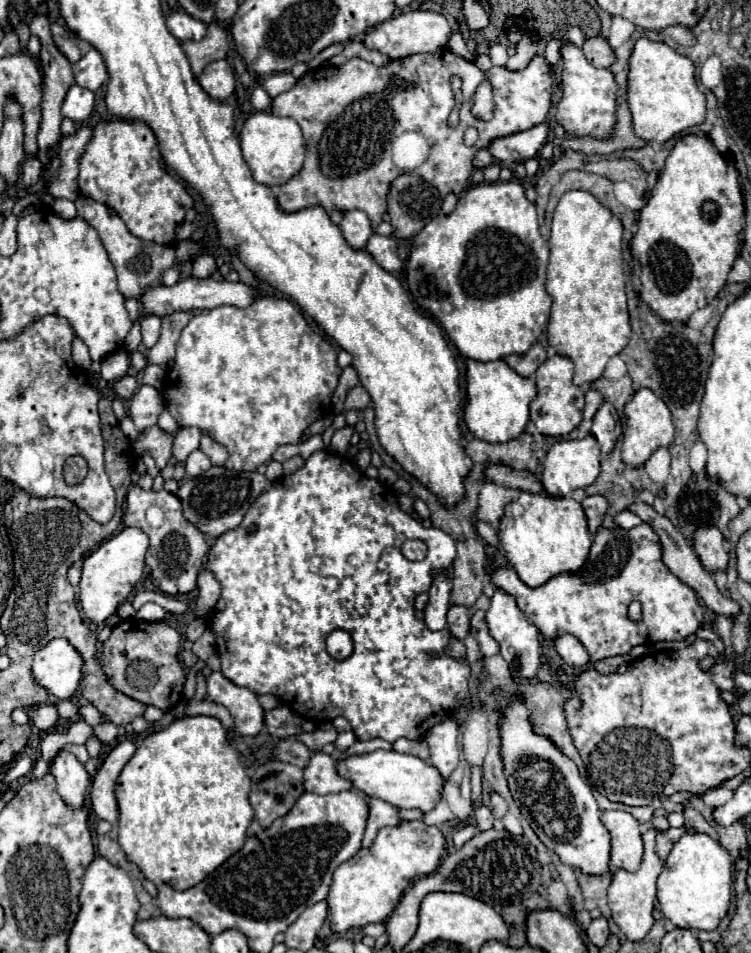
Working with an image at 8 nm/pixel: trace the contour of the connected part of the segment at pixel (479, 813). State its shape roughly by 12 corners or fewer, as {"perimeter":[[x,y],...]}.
{"perimeter":[[478,806],[474,812],[478,830],[490,830],[494,824],[490,808]]}

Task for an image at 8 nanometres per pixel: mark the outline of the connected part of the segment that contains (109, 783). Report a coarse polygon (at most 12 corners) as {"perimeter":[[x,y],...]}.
{"perimeter":[[130,740],[116,744],[98,768],[90,800],[98,818],[114,824],[114,784],[132,758]]}

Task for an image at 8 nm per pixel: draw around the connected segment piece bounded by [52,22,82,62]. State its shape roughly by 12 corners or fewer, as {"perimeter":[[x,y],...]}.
{"perimeter":[[58,22],[52,24],[52,38],[70,62],[80,60],[82,54],[74,38]]}

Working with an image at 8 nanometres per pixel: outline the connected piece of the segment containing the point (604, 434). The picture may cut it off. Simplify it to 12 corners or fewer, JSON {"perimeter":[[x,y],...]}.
{"perimeter":[[600,404],[592,434],[606,456],[622,434],[612,404]]}

